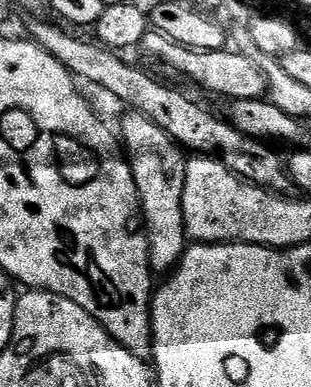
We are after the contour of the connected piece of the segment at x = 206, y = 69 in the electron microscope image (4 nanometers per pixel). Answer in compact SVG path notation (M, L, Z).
M149 32L140 42L140 49L145 49L153 58L161 58L165 66L170 66L177 74L186 74L193 82L198 82L205 90L213 94L222 94L228 100L239 98L259 98L266 93L265 77L256 62L247 60L247 56L239 56L230 50L188 50L175 44L167 36L156 32Z

